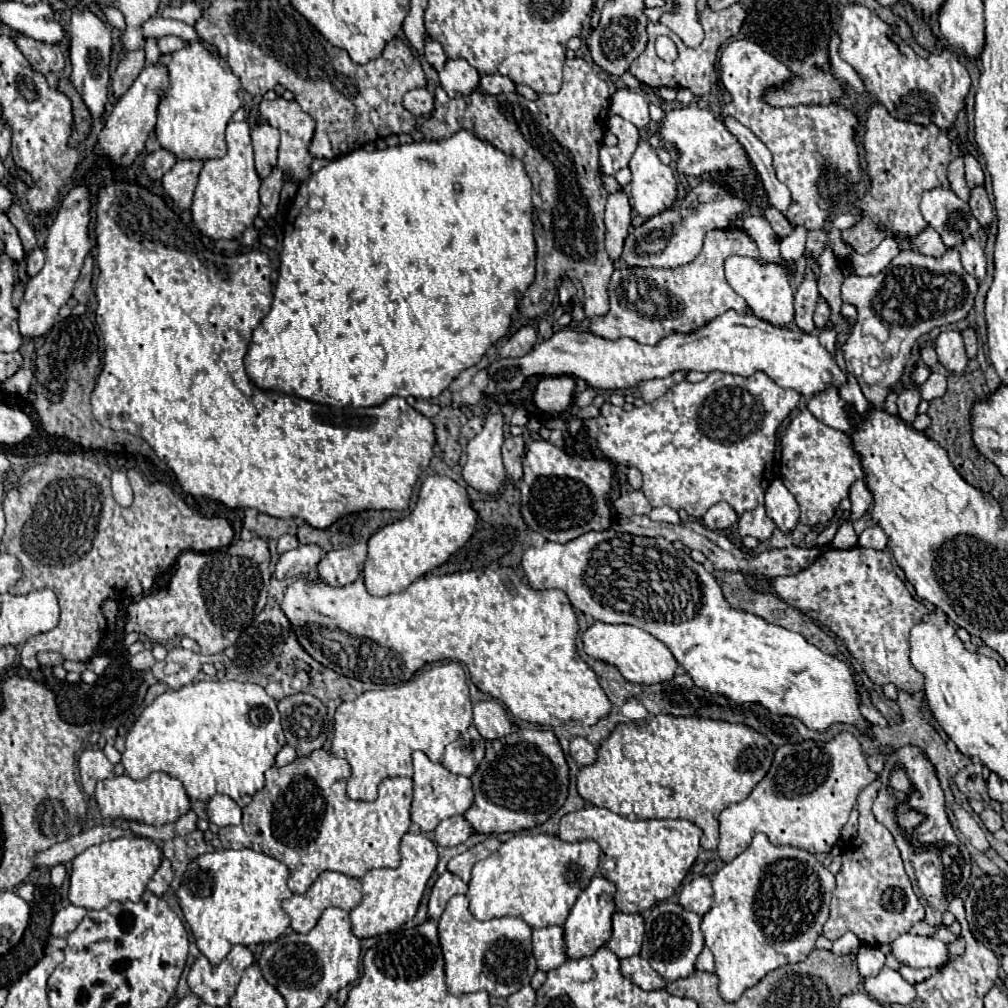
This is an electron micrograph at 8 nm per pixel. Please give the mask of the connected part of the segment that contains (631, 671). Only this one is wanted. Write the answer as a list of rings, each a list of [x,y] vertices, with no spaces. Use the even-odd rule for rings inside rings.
[[[595,621],[581,635],[581,641],[583,641],[583,651],[589,657],[603,661],[607,665],[615,665],[621,671],[621,675],[631,683],[653,685],[653,683],[669,681],[677,669],[677,661],[671,655],[671,651],[659,639],[633,625],[607,625]]]

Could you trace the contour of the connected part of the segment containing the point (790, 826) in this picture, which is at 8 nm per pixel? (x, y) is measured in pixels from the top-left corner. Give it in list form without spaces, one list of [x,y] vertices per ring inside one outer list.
[[[841,731],[831,741],[803,741],[795,745],[783,745],[775,751],[773,765],[765,779],[751,791],[751,795],[741,801],[729,805],[719,821],[721,821],[721,841],[719,841],[719,855],[723,861],[735,859],[747,845],[751,843],[757,831],[763,831],[773,845],[793,845],[799,849],[807,849],[809,853],[829,853],[835,841],[841,835],[843,825],[849,819],[851,809],[857,805],[857,795],[877,779],[877,773],[869,769],[863,749],[853,733]]]

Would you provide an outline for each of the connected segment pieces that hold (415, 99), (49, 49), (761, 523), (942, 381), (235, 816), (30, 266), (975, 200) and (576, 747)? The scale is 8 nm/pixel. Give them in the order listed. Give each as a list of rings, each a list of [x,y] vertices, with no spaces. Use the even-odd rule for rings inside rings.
[[[419,87],[419,89],[411,89],[405,93],[403,97],[403,107],[413,113],[415,117],[427,117],[433,111],[433,95],[429,93],[429,89]]]
[[[17,35],[15,37],[17,47],[21,49],[21,53],[29,59],[31,67],[35,71],[47,73],[47,71],[61,71],[65,67],[65,57],[59,45],[51,45],[51,43],[41,43],[35,39],[29,39],[25,35]]]
[[[757,507],[739,517],[739,535],[755,537],[759,541],[767,541],[775,529],[775,523],[765,515],[765,507]]]
[[[931,373],[929,379],[921,385],[921,397],[923,397],[925,401],[943,397],[945,391],[947,391],[947,379],[945,379],[943,373]]]
[[[219,793],[207,801],[207,815],[209,815],[209,821],[215,823],[217,827],[241,823],[241,807],[231,797],[219,795]]]
[[[35,249],[27,255],[27,275],[33,277],[35,273],[39,273],[43,269],[43,263],[45,263],[45,255],[41,249]]]
[[[977,185],[971,189],[971,197],[969,197],[969,207],[973,211],[973,215],[977,217],[977,221],[981,223],[981,227],[987,227],[993,219],[993,207],[991,201],[987,197],[987,191],[983,185]]]
[[[575,737],[571,741],[571,757],[577,761],[579,767],[585,765],[593,765],[597,761],[597,747],[593,743],[589,743],[585,737]]]

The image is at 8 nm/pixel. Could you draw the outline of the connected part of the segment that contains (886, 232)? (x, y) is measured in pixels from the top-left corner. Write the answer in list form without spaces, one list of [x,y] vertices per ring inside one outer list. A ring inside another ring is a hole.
[[[871,103],[865,111],[865,135],[863,135],[863,147],[865,147],[865,161],[867,161],[867,177],[869,177],[869,191],[861,197],[851,201],[853,207],[859,209],[859,221],[841,233],[843,241],[857,253],[865,255],[873,251],[885,237],[893,239],[907,239],[917,237],[919,231],[928,227],[921,211],[919,203],[925,191],[935,187],[949,187],[947,181],[947,165],[959,157],[959,147],[947,137],[945,131],[937,129],[935,125],[921,127],[907,121],[897,121],[888,113],[881,103]]]

